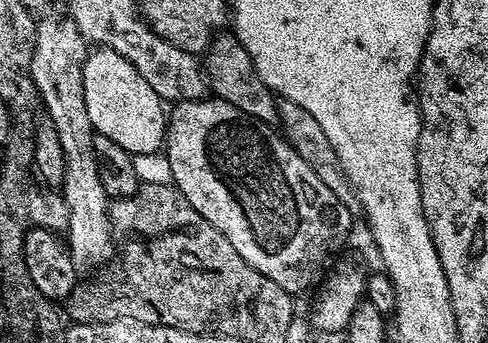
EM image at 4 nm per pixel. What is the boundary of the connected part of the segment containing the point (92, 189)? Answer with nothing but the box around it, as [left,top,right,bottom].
[30,19,114,275]

